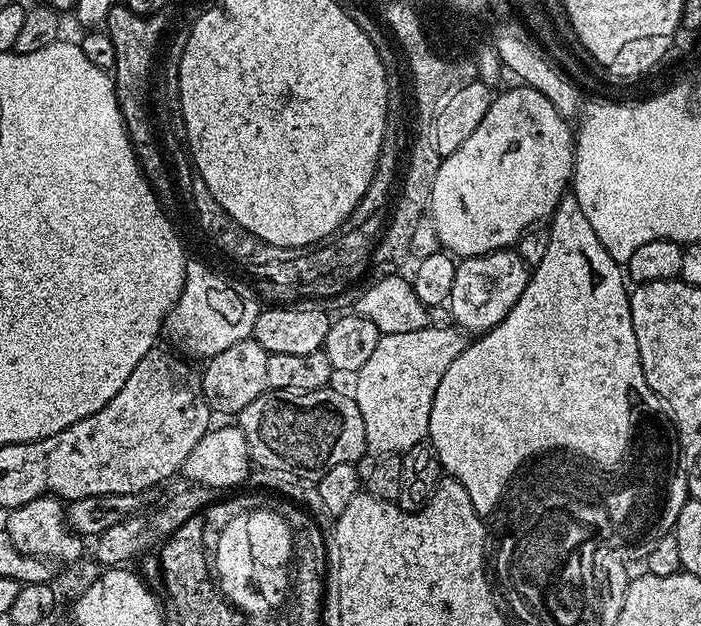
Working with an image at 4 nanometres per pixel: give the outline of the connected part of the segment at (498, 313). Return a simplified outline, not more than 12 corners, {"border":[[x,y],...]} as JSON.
{"border":[[512,248],[461,259],[448,299],[468,334],[490,331],[526,290]]}

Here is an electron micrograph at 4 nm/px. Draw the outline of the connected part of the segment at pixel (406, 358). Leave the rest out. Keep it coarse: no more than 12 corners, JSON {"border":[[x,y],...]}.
{"border":[[465,333],[383,334],[354,374],[368,452],[427,439]]}

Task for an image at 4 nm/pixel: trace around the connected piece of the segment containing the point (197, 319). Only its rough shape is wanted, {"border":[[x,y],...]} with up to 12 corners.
{"border":[[189,259],[162,336],[207,362],[249,339],[261,305]]}

